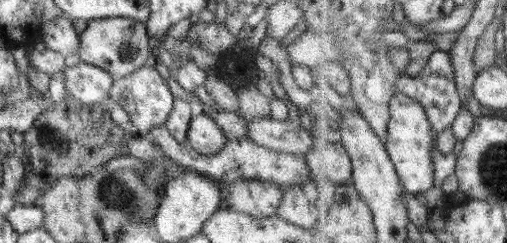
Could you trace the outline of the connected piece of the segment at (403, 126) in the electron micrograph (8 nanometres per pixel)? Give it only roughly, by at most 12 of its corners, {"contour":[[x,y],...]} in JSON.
{"contour":[[407,93],[387,141],[407,191],[437,187],[439,131]]}

